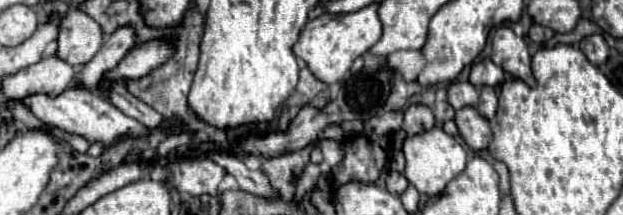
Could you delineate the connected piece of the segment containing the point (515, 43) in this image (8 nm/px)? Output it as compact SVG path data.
M502 26L494 32L492 38L492 62L514 78L524 80L528 86L534 86L536 80L530 70L530 52L524 38L516 36L512 28Z

